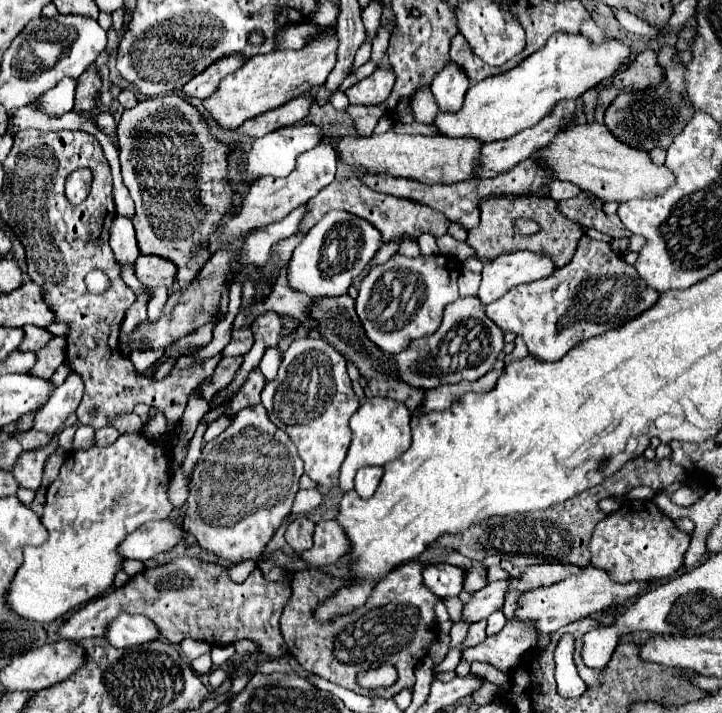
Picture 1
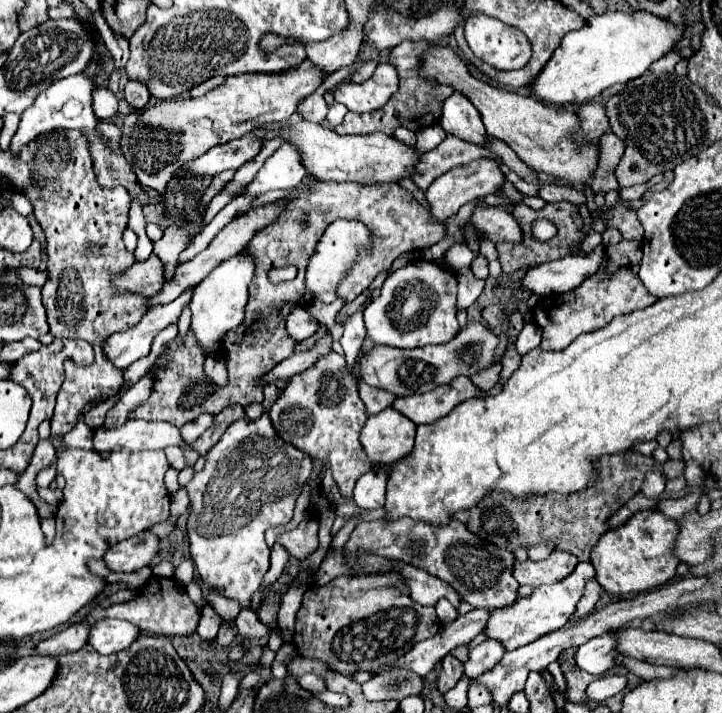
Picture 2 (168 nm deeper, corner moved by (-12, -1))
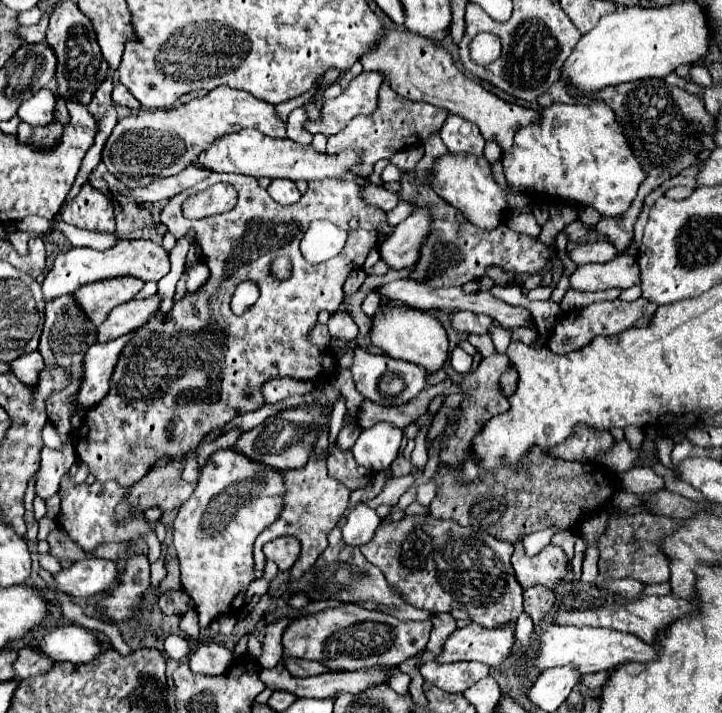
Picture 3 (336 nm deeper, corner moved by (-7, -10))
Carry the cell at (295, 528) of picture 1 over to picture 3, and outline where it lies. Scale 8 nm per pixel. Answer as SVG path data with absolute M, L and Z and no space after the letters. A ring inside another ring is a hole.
M277 538L277 540L267 542L263 546L263 552L265 552L267 560L271 560L279 566L279 570L289 570L297 562L301 546L299 546L297 538Z

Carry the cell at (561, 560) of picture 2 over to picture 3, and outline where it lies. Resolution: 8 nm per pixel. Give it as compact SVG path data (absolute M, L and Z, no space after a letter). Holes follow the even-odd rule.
M523 536L515 542L511 564L523 588L537 586L537 584L555 588L559 580L567 574L567 556L559 546L549 544L537 556L527 556L523 548Z

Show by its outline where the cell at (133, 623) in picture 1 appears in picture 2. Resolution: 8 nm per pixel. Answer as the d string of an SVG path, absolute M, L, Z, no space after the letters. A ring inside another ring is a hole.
M104 619L92 627L90 645L98 653L110 655L110 653L118 653L122 649L128 649L140 637L140 633L142 633L142 629L138 625L132 625L130 621Z

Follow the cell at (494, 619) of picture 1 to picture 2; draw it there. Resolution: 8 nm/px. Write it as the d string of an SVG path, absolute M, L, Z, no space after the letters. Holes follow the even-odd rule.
M488 639L488 641L480 643L478 647L474 647L474 649L470 651L468 661L464 663L464 673L466 673L470 679L478 677L480 673L492 669L492 667L502 659L504 651L506 651L504 645L502 645L500 641L496 641L496 639Z

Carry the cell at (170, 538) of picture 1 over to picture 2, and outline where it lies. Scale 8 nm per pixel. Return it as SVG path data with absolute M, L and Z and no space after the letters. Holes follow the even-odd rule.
M142 531L132 539L112 545L104 555L104 563L114 571L136 571L150 565L158 553L160 537L152 531Z

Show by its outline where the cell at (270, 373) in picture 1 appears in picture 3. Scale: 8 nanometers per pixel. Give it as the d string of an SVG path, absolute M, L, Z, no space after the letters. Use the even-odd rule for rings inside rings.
M231 448L215 452L201 472L201 480L187 502L181 504L177 518L173 520L173 544L181 562L181 586L189 594L201 620L201 628L207 628L221 614L239 614L245 600L245 590L253 580L253 542L255 538L279 518L283 486L279 486L279 472L267 470L267 466L255 466L239 458Z

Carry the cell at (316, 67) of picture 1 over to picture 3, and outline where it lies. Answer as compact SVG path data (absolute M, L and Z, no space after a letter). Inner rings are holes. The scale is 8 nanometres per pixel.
M219 86L189 104L181 104L171 110L141 110L119 120L105 142L101 160L127 188L139 188L149 180L175 176L195 160L195 154L207 150L207 146L223 134L239 132L241 128L257 128L261 134L271 138L287 138L285 126L279 124L279 118L275 118L273 112L275 106L259 102L245 90Z

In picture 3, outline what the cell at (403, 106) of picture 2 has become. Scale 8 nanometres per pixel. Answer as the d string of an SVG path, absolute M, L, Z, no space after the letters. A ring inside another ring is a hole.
M383 82L377 110L369 116L353 118L339 134L331 136L327 140L327 154L339 154L343 150L353 150L359 154L359 162L353 164L349 170L357 176L371 176L377 160L391 158L395 152L409 148L409 146L421 146L431 136L431 132L443 126L445 118L447 118L447 110L439 110L437 106L431 106L431 104L399 98L399 94L395 94L387 86L387 82Z

